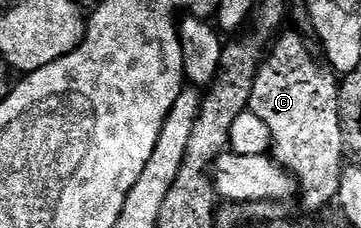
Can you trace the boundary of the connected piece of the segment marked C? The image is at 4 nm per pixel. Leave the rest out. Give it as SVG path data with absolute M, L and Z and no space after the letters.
M280 33L259 67L249 107L265 120L271 137L270 153L296 178L301 198L303 194L303 202L311 210L338 199L345 169L337 78L316 58L301 35Z

